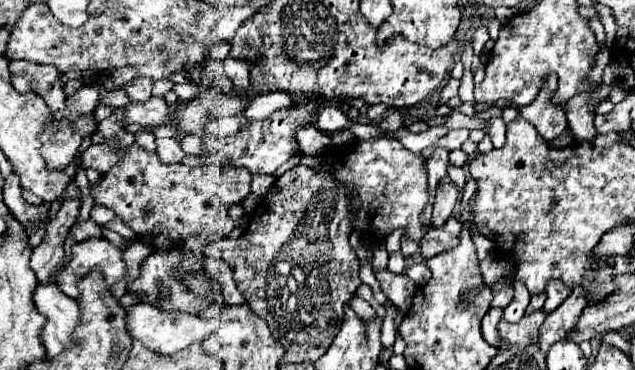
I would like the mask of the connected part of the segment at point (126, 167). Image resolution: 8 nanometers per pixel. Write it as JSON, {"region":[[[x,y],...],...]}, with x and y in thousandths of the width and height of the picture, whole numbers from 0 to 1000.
{"region":[[[183,292],[180,308],[161,324],[154,341],[154,357],[170,378],[170,395],[186,405],[189,438],[161,476],[151,508],[145,508],[148,546],[176,562],[180,578],[211,622],[220,654],[233,659],[236,670],[280,676],[283,735],[315,741],[321,730],[321,686],[290,670],[290,643],[306,638],[321,665],[328,665],[343,641],[357,641],[357,632],[350,632],[350,616],[356,616],[359,595],[365,595],[359,581],[359,562],[394,524],[397,476],[391,476],[384,454],[350,459],[340,449],[299,454],[287,443],[252,443],[246,416],[236,416],[214,389],[192,400],[180,384],[183,362],[195,351],[195,341],[189,335],[192,314],[195,292]]]}

